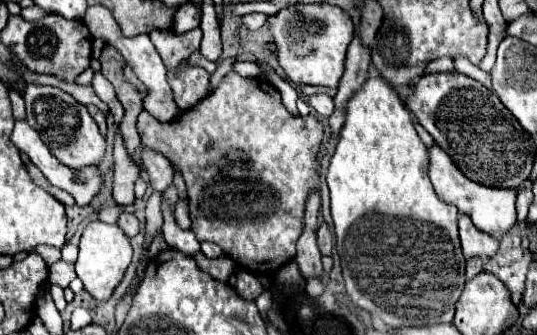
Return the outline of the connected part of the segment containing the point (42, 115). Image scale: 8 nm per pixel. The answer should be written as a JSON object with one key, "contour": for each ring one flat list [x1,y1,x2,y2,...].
{"contour":[[27,85,23,99,27,105,27,123,39,133,53,157,57,157,63,165,79,171,87,165,99,165,103,161,107,141,99,133,97,123,89,115,85,105,75,101,69,93,61,91,59,87,45,85]]}

